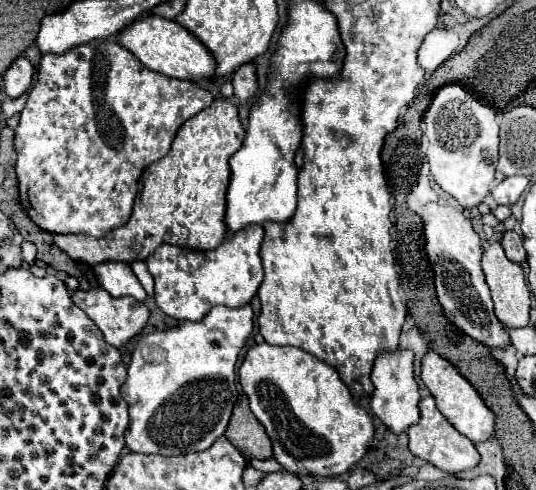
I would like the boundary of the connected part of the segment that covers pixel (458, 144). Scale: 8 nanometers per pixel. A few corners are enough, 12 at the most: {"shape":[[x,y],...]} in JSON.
{"shape":[[460,85],[424,115],[436,183],[464,209],[490,193],[496,111]]}

